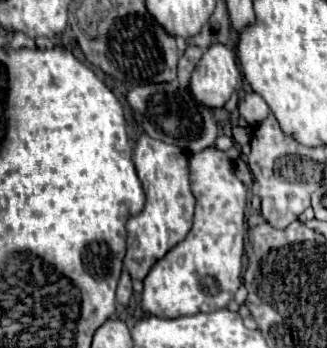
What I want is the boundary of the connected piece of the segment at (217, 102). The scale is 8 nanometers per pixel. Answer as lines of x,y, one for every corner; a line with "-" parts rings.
216,43
216,47
208,47
196,65
190,79
190,91
200,103
214,109
224,107
240,81
242,73
238,71
234,53
226,45

